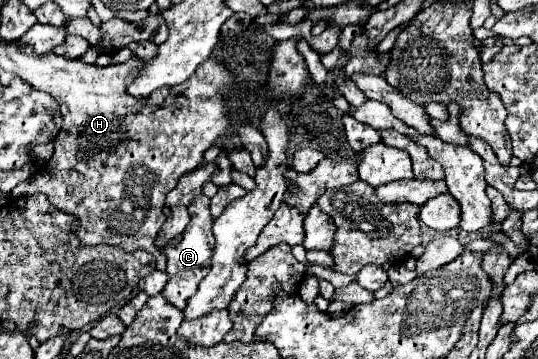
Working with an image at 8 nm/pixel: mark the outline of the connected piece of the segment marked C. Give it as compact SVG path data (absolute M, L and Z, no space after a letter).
M200 194L196 196L190 204L188 204L188 214L190 214L190 224L186 226L186 230L182 232L182 236L176 236L174 240L170 240L170 244L166 244L166 256L168 256L168 284L162 290L162 296L178 306L180 310L186 308L186 300L196 292L198 282L208 274L210 270L210 258L212 258L212 250L214 250L214 236L212 236L212 216L210 216L210 198Z

